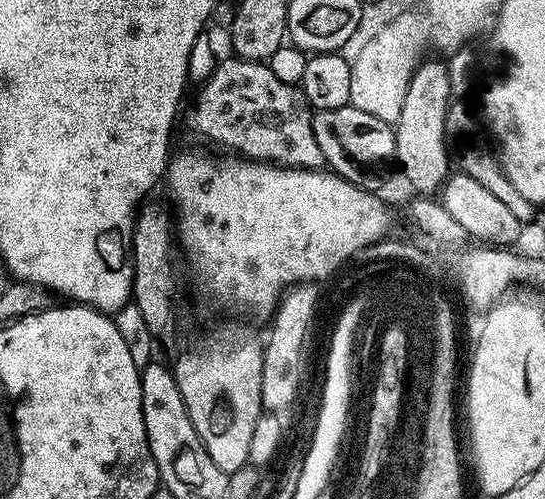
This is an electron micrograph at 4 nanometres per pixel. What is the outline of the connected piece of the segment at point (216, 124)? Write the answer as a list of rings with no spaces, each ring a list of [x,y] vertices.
[[[231,56],[230,61],[219,60],[214,74],[201,82],[198,98],[190,109],[186,121],[198,137],[223,145],[223,150],[241,155],[252,161],[265,161],[284,165],[287,169],[321,169],[326,165],[320,146],[316,144],[314,130],[315,110],[310,108],[308,99],[297,85],[289,85],[272,75],[269,64],[260,61],[246,61],[243,57]]]

